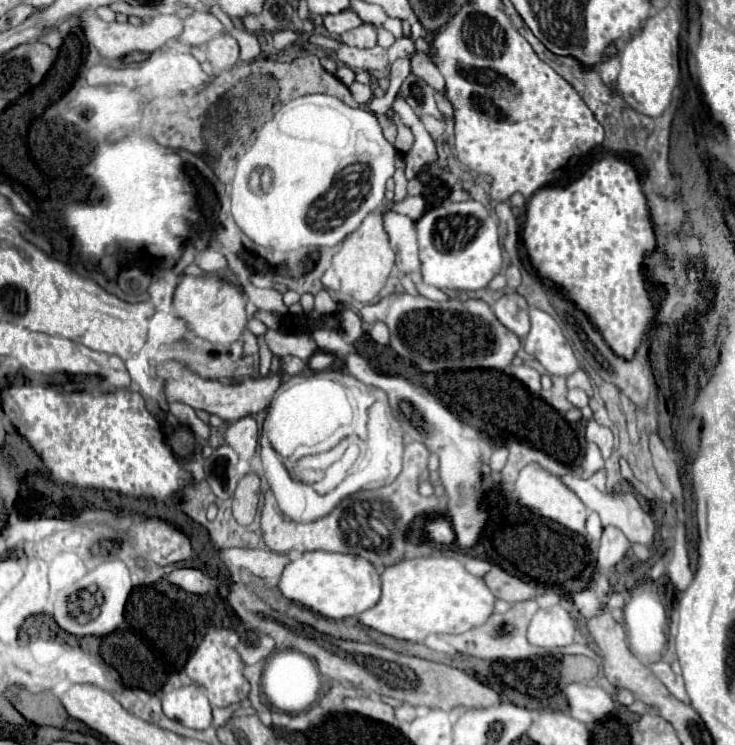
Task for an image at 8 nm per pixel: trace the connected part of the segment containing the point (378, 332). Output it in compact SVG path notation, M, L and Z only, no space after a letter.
M382 321L374 323L370 329L370 337L380 345L388 345L388 327Z

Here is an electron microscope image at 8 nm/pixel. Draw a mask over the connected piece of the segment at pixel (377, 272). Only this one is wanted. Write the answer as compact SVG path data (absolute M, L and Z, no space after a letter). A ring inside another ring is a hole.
M382 211L368 213L368 217L362 221L362 225L350 237L346 237L346 241L340 245L340 251L334 255L332 265L334 265L334 271L338 271L338 275L342 279L342 287L362 287L362 283L368 283L366 287L374 287L374 283L370 283L366 279L378 279L376 289L384 287L384 283L394 267L394 251L390 249L388 233L384 231L382 223L384 223Z

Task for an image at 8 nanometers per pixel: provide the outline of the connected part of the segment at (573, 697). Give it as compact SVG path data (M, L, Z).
M568 683L564 689L564 695L568 699L570 715L588 725L592 725L592 721L598 721L614 711L614 701L610 693L600 687Z

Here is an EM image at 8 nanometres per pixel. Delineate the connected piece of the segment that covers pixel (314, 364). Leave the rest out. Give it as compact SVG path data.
M318 351L318 353L308 361L308 365L310 365L312 371L324 371L324 369L328 369L332 363L334 363L334 355L324 353L324 351Z

